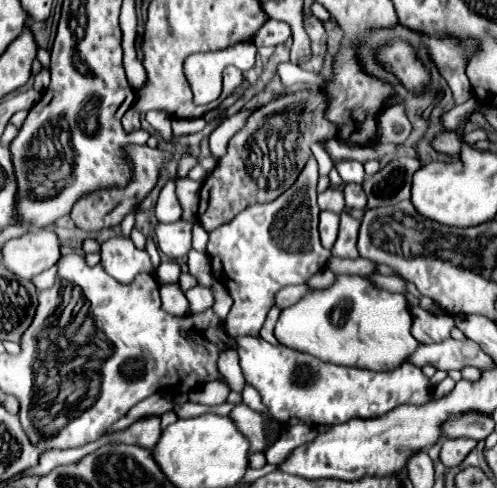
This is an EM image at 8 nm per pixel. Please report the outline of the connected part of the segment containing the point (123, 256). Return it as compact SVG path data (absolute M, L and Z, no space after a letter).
M112 237L102 243L100 265L120 283L130 283L140 273L152 273L152 263L146 251L134 247L130 239Z

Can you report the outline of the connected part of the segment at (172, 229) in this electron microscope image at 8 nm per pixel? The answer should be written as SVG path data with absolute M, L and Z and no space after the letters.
M180 221L180 223L156 223L154 235L158 235L158 249L170 257L180 259L188 255L192 249L192 221Z

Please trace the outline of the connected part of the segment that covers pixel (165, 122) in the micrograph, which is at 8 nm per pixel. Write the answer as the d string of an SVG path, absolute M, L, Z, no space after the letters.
M153 110L146 113L145 118L150 125L154 126L162 139L170 142L174 138L169 114L164 111Z

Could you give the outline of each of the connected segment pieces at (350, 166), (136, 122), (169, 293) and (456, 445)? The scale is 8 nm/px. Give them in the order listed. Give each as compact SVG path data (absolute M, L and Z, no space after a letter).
M342 161L336 165L344 183L363 183L365 171L362 163L358 161Z
M134 109L126 111L126 115L122 117L122 125L124 125L124 129L126 129L126 131L140 129L140 115L138 115Z
M160 285L160 299L162 299L164 311L168 311L170 315L188 313L188 301L180 285Z
M458 437L458 439L444 439L442 451L440 451L440 461L446 467L456 467L464 461L464 457L476 447L476 439L468 437Z

